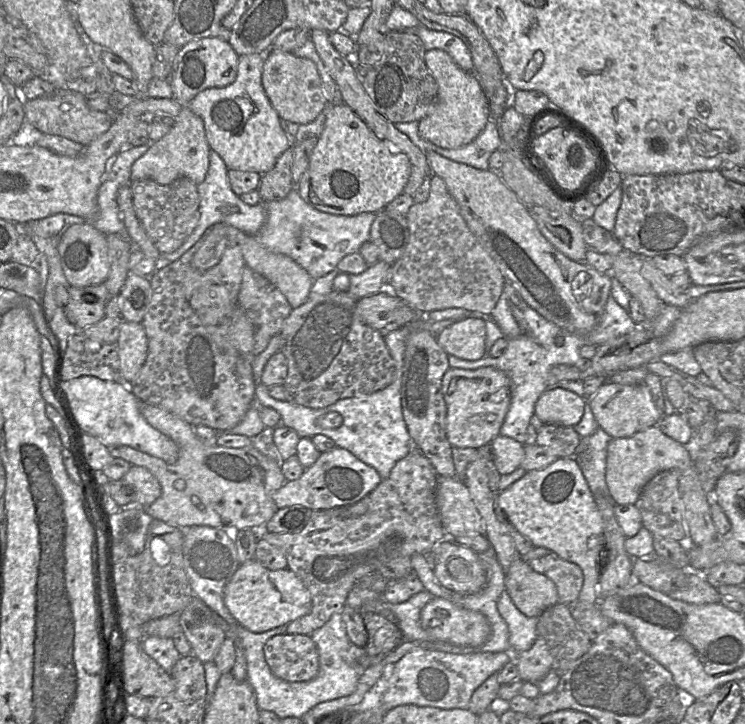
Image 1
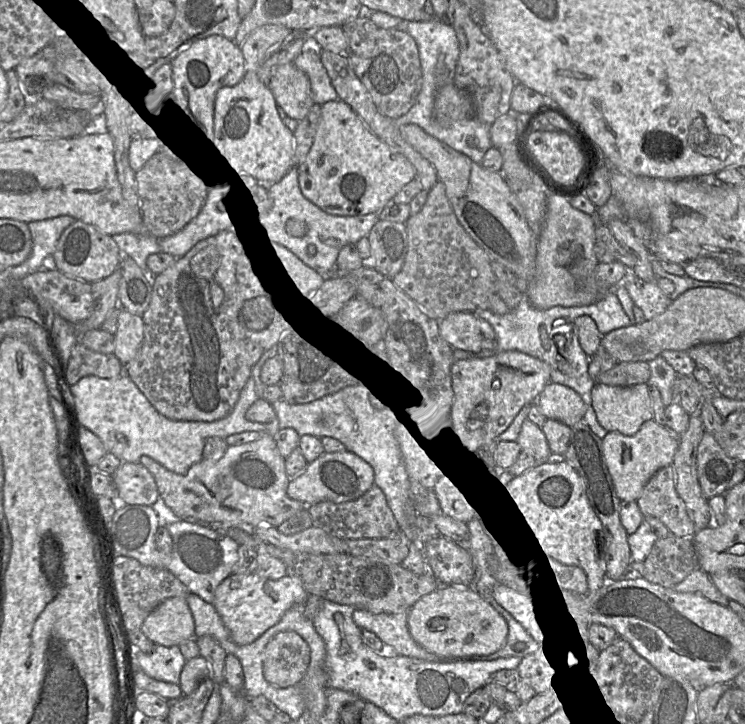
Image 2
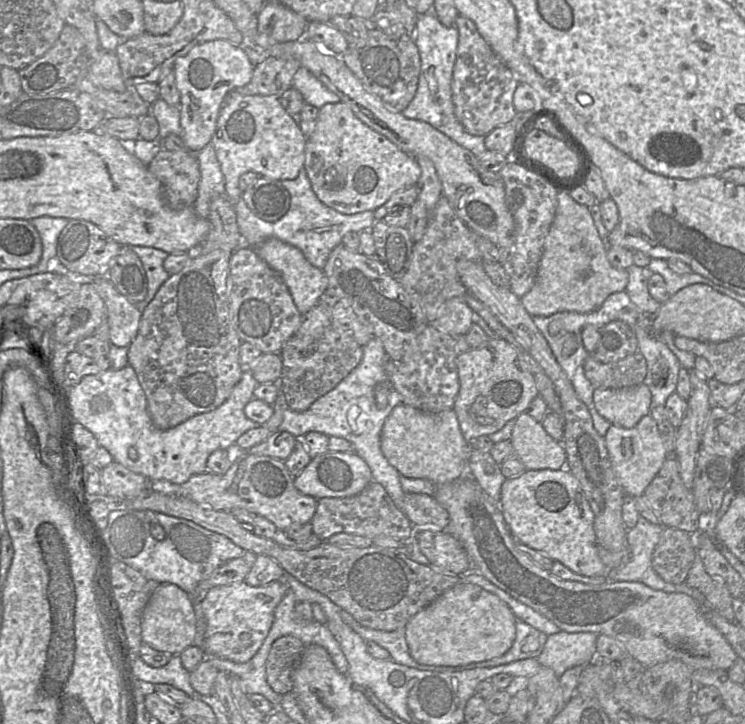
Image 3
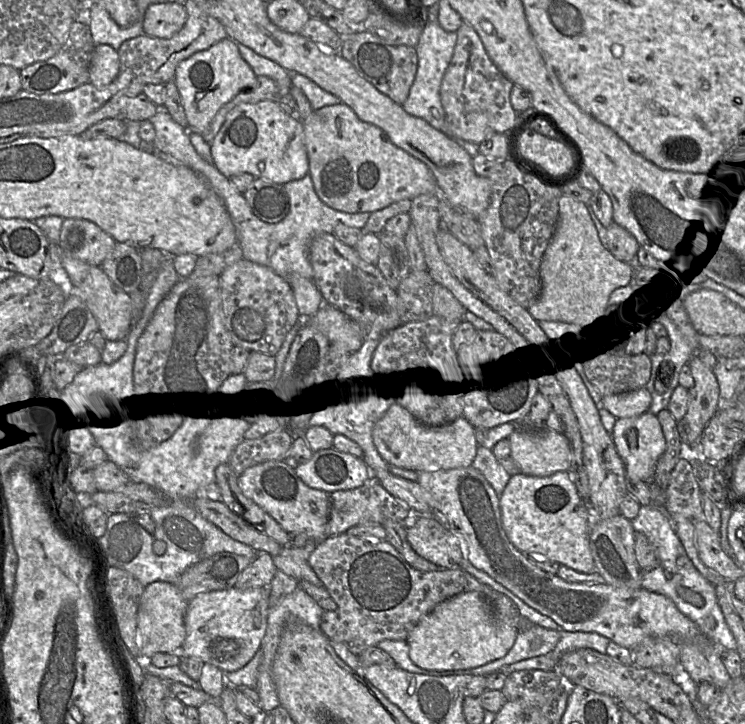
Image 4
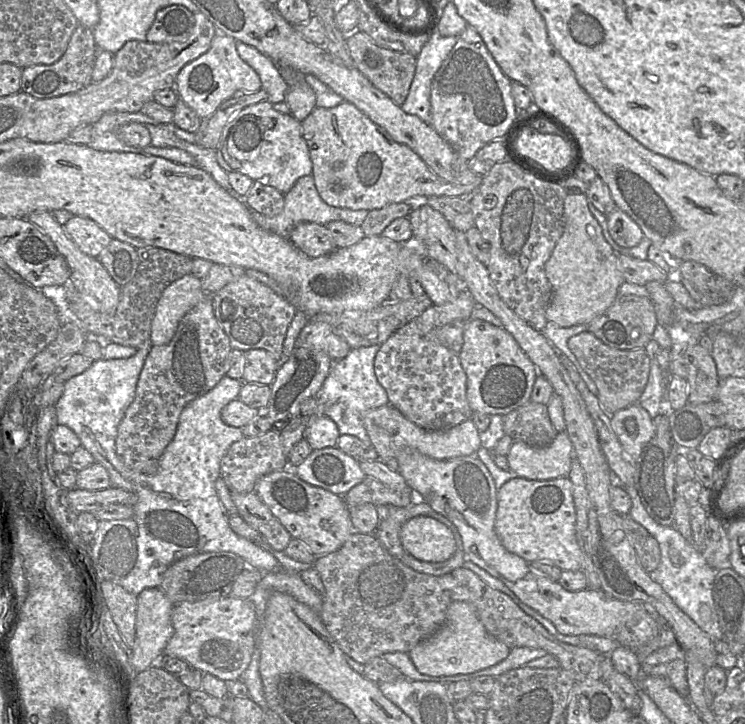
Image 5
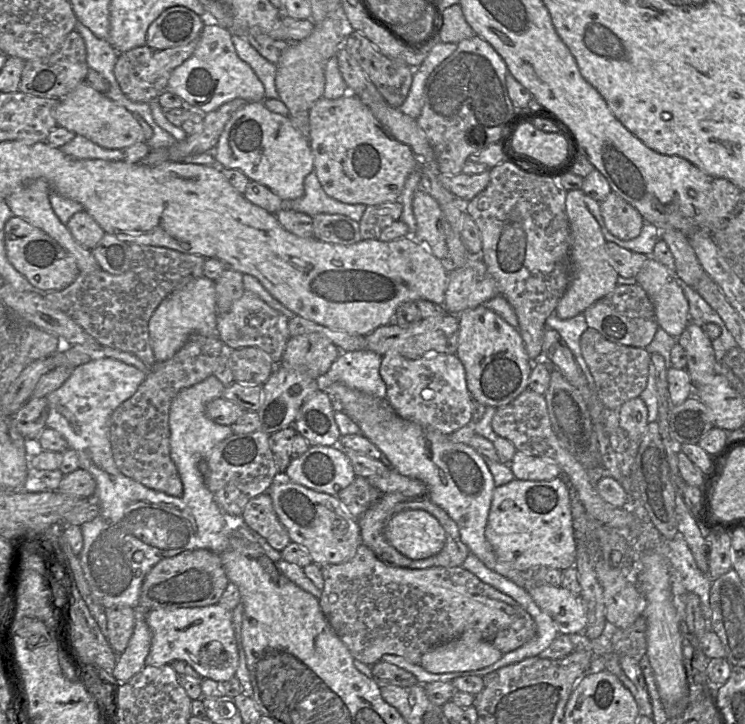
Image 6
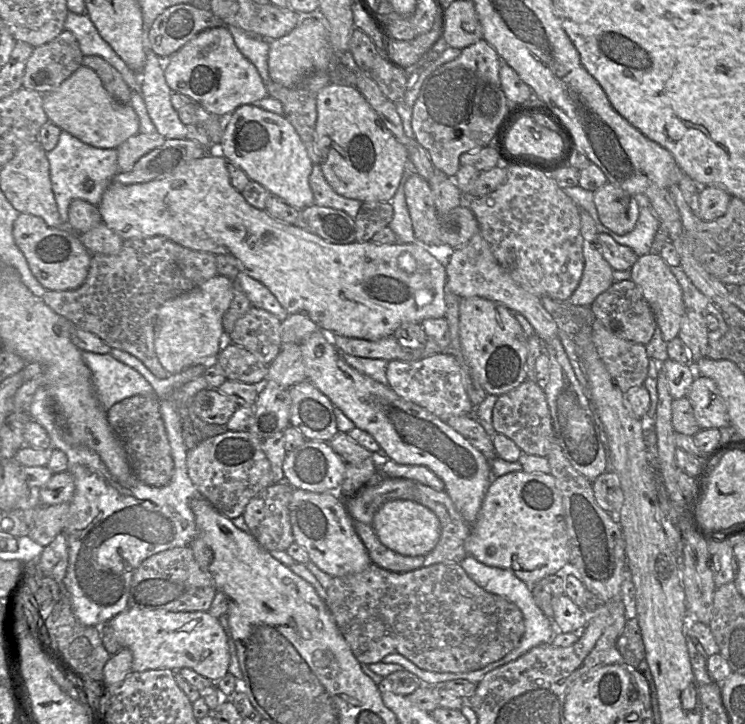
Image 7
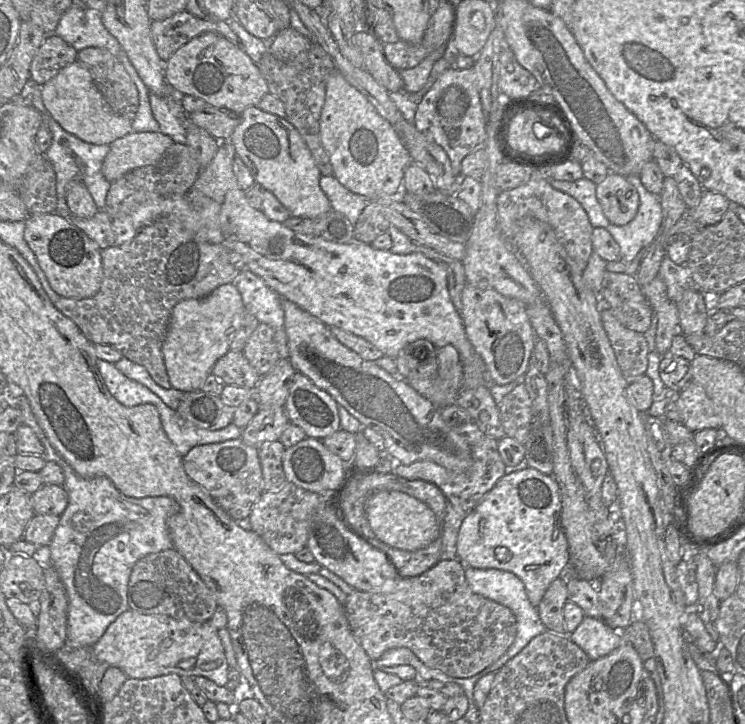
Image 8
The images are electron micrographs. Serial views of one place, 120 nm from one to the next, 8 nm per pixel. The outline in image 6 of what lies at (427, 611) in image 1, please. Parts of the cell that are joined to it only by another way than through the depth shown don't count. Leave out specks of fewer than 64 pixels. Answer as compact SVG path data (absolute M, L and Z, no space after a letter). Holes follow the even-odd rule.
M468 630L460 637L440 644L422 655L420 666L434 674L476 671L493 665L502 653Z

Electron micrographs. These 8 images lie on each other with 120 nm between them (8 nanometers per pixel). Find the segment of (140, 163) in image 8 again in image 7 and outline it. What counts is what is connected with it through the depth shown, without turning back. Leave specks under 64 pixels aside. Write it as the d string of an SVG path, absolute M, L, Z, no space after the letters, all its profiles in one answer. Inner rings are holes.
M158 132L151 134L138 133L117 148L119 172L130 170L134 164L152 150L160 147L166 139Z

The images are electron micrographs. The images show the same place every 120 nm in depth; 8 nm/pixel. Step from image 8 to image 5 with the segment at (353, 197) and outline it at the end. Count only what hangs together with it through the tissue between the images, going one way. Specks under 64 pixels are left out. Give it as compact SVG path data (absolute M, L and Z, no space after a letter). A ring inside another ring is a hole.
M312 174L300 177L292 189L285 194L285 205L283 211L274 217L267 217L251 210L254 221L264 230L271 231L277 235L289 239L290 232L300 222L313 222L321 225L335 220L341 220L349 224L361 226L369 210L352 210L328 205L324 202L315 186Z

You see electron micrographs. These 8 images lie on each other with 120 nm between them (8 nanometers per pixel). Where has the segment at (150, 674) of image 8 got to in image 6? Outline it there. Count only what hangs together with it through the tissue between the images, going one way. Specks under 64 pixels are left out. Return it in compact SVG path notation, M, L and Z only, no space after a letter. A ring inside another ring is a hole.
M220 604L148 611L146 622L152 633L152 640L145 664L163 666L182 660L187 662L202 678L221 683L228 681L235 676L239 665L232 611Z

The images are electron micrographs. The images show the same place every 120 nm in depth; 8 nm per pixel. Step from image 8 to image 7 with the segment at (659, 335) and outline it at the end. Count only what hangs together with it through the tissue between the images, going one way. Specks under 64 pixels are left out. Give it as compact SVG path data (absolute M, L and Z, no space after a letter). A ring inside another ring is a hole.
M648 253L638 257L631 268L631 279L640 289L645 300L653 311L656 325L661 331L662 338L669 342L678 336L681 321L686 307L683 301L682 289L670 270L670 267L657 253Z

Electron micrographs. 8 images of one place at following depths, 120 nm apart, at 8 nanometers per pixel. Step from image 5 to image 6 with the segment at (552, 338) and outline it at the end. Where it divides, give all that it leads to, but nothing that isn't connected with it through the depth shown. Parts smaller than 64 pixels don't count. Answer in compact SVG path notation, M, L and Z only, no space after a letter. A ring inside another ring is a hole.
M555 312L551 313L546 319L546 327L556 330L566 346L571 350L577 365L584 374L589 387L595 386L594 378L586 365L580 347L580 337L588 328L583 313L580 313L569 319L560 319Z

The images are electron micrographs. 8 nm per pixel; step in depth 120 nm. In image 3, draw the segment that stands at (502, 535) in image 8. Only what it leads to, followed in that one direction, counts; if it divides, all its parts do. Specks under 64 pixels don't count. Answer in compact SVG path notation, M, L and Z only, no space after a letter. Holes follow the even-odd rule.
M568 469L525 470L507 478L501 487L500 510L515 540L560 562L576 574L588 577L606 575L607 569L598 554L594 514L579 481Z

